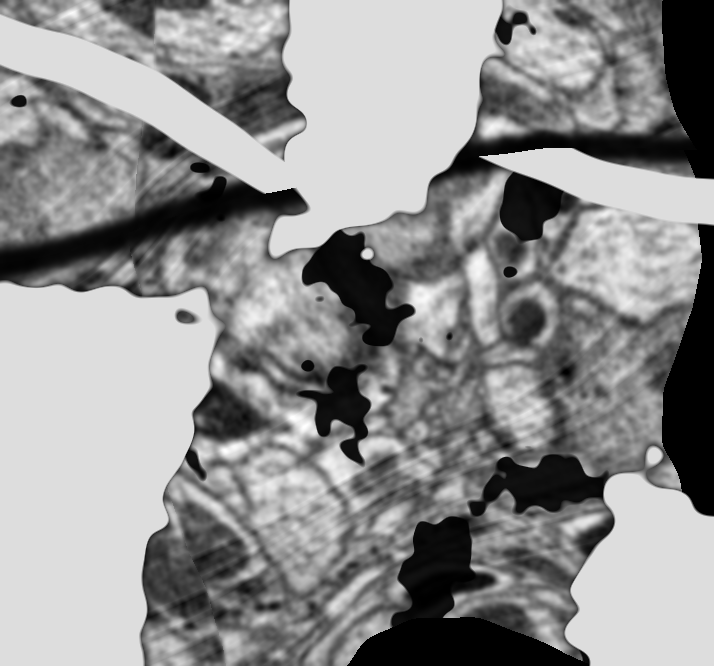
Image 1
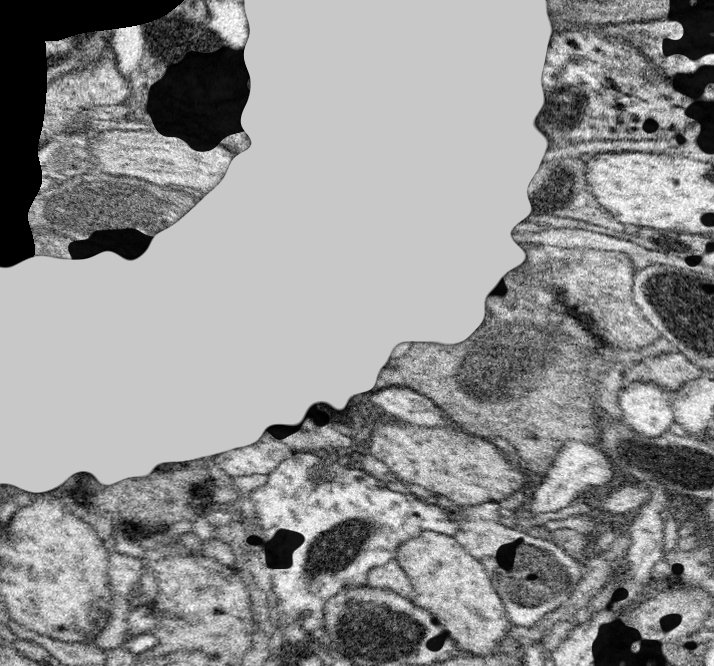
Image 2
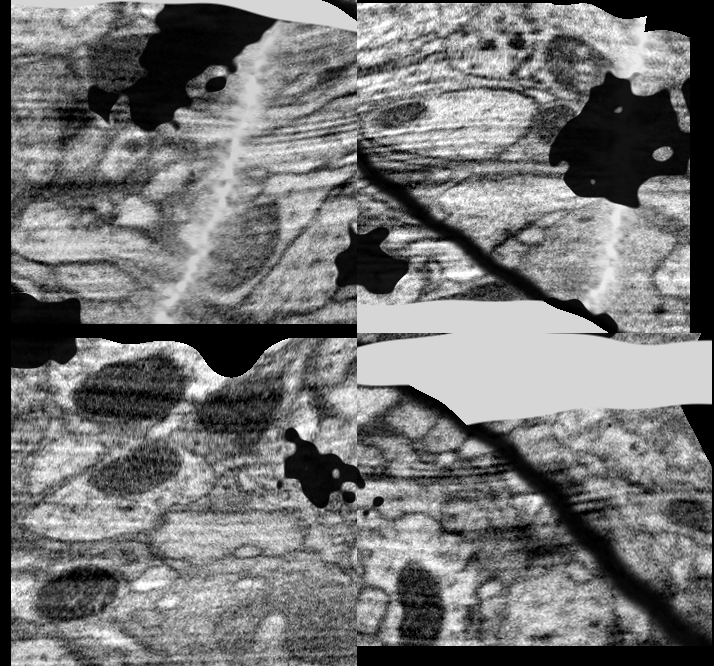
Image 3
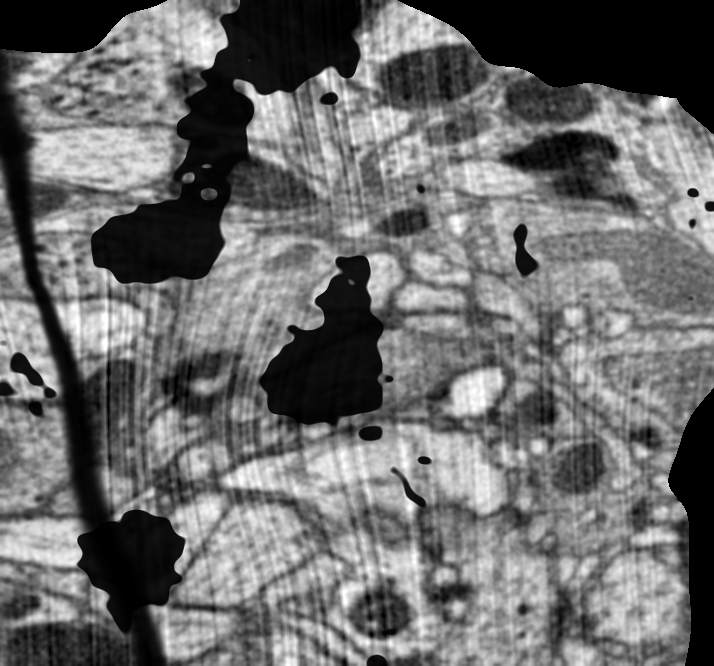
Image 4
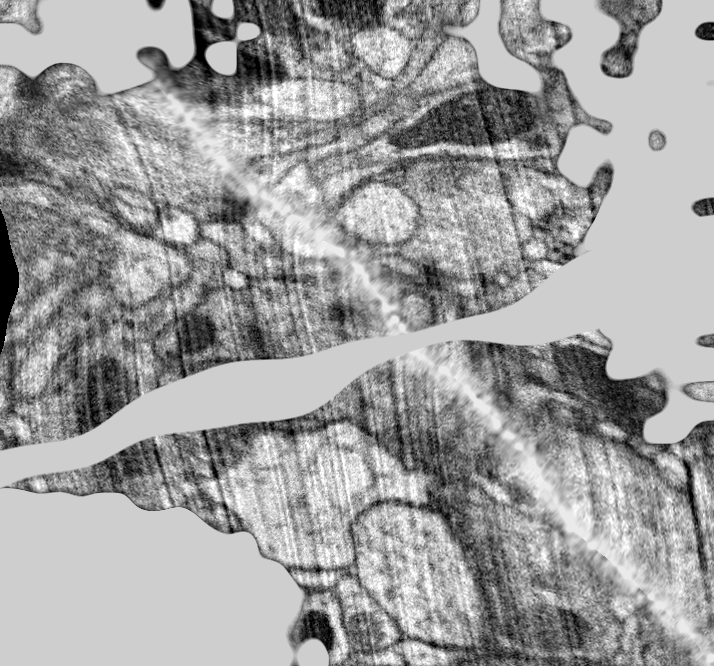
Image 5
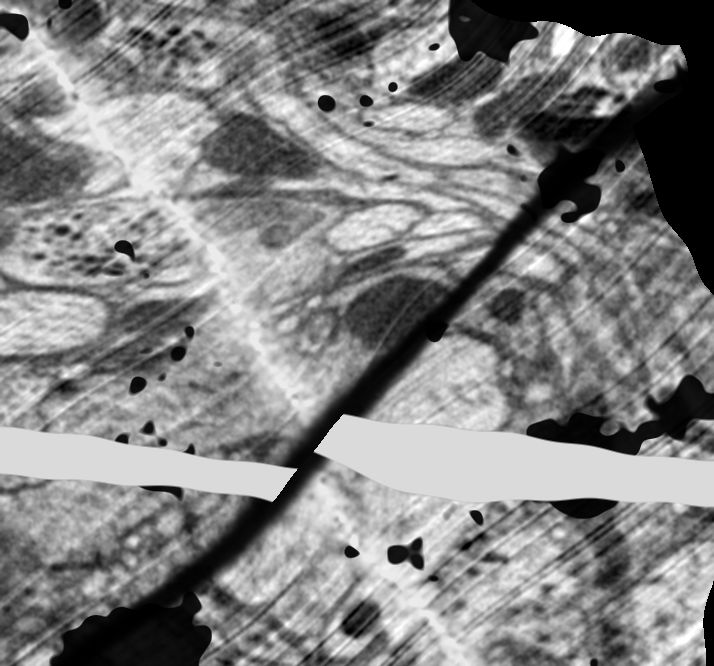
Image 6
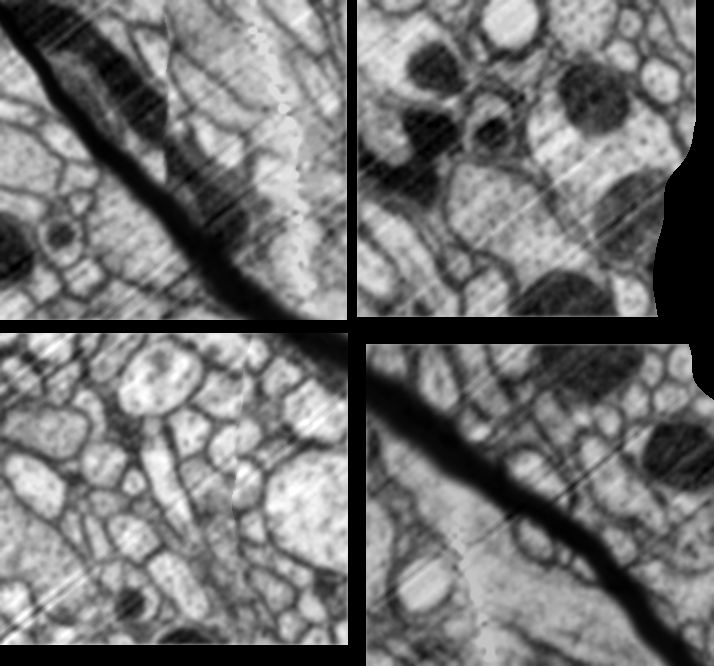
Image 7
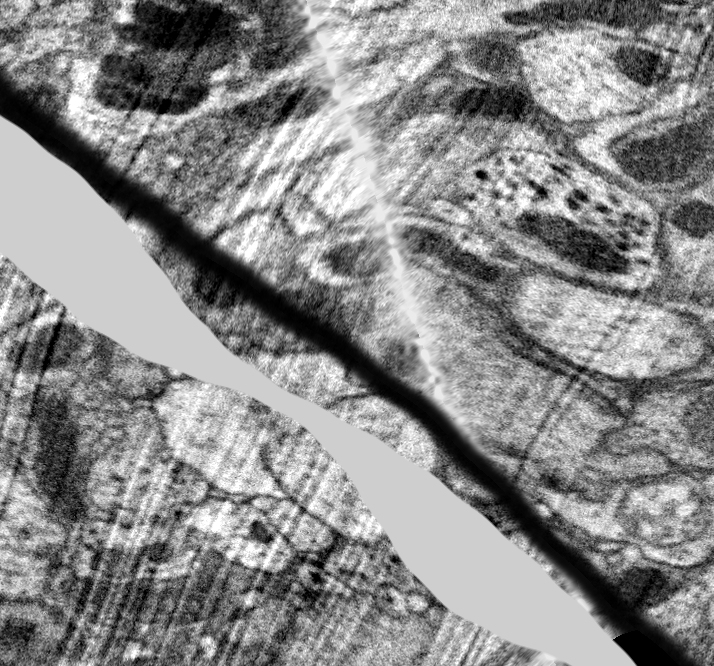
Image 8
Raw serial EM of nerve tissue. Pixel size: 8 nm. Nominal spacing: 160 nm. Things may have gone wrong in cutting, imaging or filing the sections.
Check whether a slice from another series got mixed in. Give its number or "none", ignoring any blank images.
7

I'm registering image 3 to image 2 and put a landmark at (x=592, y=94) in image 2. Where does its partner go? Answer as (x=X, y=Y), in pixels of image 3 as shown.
(x=548, y=44)

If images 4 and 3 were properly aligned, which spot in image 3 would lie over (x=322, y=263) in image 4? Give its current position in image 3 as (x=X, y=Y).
(x=655, y=234)

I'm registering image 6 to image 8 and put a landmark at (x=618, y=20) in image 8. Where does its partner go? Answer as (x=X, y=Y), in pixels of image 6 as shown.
(x=108, y=81)

